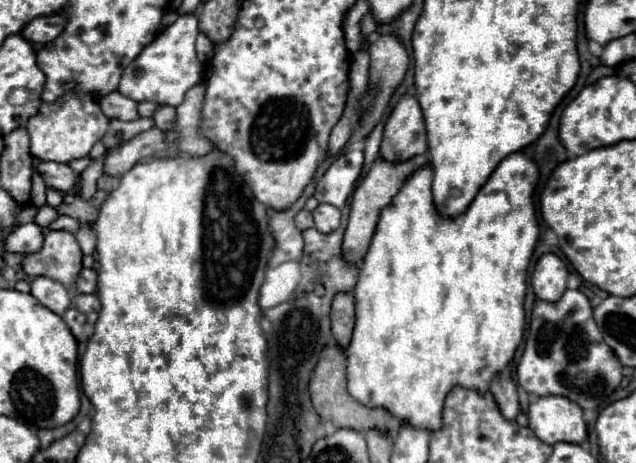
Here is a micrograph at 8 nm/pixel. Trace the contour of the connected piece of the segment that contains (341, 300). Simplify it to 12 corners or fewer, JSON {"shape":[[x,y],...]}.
{"shape":[[353,293],[331,303],[333,339],[347,347],[355,327]]}

